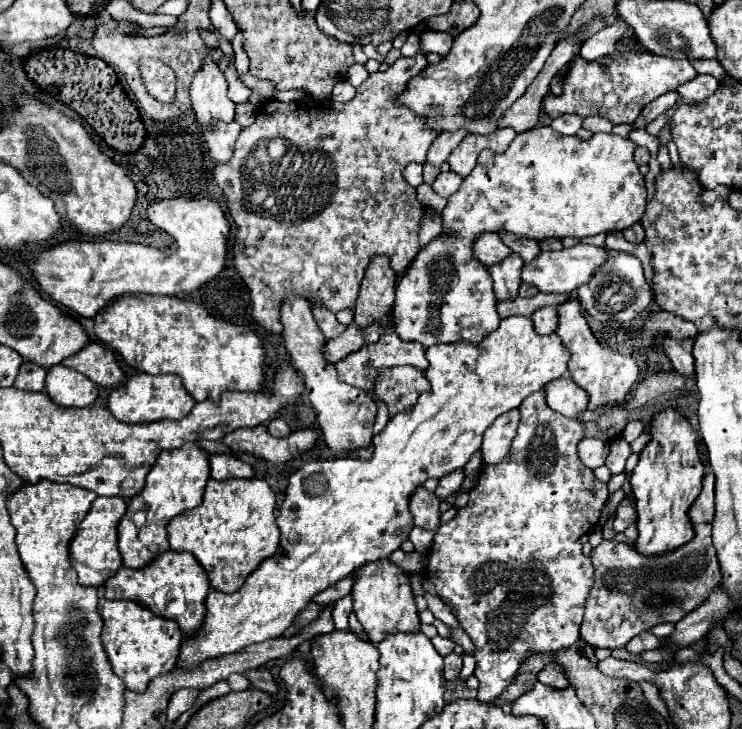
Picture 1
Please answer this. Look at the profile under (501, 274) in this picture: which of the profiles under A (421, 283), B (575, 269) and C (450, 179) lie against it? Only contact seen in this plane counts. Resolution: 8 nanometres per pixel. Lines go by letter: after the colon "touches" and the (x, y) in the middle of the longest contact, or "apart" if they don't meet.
A: touches (492, 284)
B: touches (521, 274)
C: apart

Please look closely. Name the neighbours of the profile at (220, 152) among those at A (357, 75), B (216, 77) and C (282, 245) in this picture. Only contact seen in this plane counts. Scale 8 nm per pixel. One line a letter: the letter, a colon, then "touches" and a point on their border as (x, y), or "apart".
A: apart
B: touches (214, 124)
C: touches (234, 148)

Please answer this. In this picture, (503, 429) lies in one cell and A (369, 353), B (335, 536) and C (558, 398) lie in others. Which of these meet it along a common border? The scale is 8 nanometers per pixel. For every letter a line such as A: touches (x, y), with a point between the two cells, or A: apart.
A: apart
B: touches (491, 424)
C: apart

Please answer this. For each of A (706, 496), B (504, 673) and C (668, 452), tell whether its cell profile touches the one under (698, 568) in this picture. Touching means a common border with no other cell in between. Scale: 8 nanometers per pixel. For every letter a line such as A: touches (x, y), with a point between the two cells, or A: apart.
A: touches (701, 522)
B: touches (587, 594)
C: touches (666, 551)

